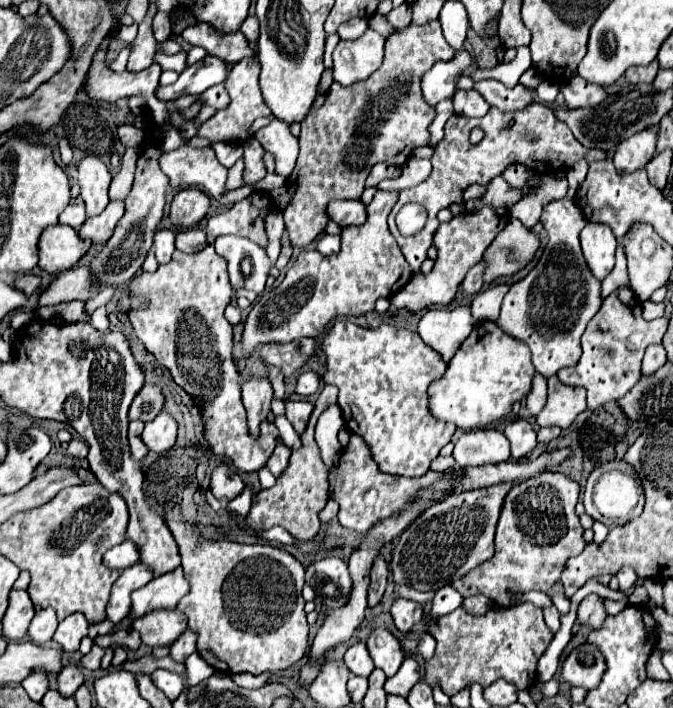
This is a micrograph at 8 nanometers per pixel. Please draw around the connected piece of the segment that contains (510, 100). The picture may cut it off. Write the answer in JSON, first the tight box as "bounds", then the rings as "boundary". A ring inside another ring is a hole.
{"bounds":[475,79,535,111],"boundary":[[[483,79],[475,83],[475,89],[485,97],[485,101],[491,107],[497,107],[499,111],[523,111],[527,105],[533,103],[535,89],[525,85],[515,85],[513,89],[505,87],[497,79]]]}

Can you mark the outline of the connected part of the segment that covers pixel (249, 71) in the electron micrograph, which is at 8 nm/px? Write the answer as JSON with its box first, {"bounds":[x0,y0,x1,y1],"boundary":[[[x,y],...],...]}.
{"bounds":[197,59,271,147],"boundary":[[[245,59],[235,63],[233,71],[229,73],[227,81],[225,81],[225,89],[229,93],[229,105],[225,109],[215,111],[215,115],[211,119],[207,119],[199,131],[197,137],[203,137],[211,143],[211,147],[215,143],[239,143],[243,145],[245,141],[249,141],[251,135],[251,125],[257,117],[267,117],[271,115],[271,109],[265,105],[263,97],[261,97],[261,89],[259,89],[259,73],[261,73],[261,65],[257,59]]]}

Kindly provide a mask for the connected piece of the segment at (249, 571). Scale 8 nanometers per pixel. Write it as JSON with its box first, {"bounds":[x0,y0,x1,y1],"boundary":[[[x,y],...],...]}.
{"bounds":[163,507,307,673],"boundary":[[[179,507],[167,509],[163,519],[167,521],[181,553],[181,567],[191,585],[191,591],[179,601],[177,611],[189,619],[189,629],[197,633],[197,653],[219,671],[225,673],[253,673],[265,671],[277,673],[297,663],[307,651],[307,619],[303,611],[301,589],[305,583],[303,565],[285,549],[271,545],[241,545],[233,541],[205,541],[199,537],[191,523],[185,523],[179,515]]]}

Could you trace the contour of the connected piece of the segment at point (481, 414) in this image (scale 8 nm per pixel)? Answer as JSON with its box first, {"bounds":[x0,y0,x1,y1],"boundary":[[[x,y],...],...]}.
{"bounds":[429,321,533,431],"boundary":[[[479,321],[447,363],[445,375],[429,385],[429,411],[435,419],[455,423],[463,431],[489,427],[507,417],[513,411],[513,403],[529,395],[533,375],[529,347],[503,333],[497,323]]]}

